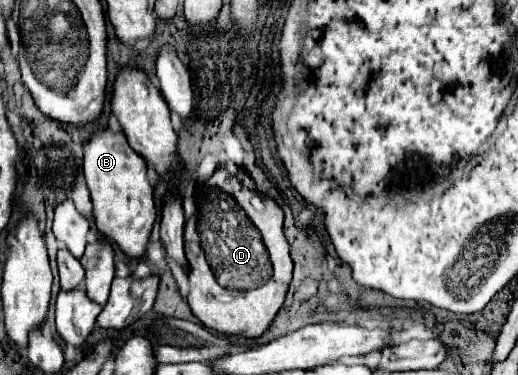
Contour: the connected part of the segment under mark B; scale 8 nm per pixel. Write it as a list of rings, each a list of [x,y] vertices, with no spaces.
[[[101,128],[83,144],[83,172],[91,192],[99,232],[111,238],[129,258],[141,258],[147,252],[149,234],[157,218],[145,160],[127,144],[123,132]]]

